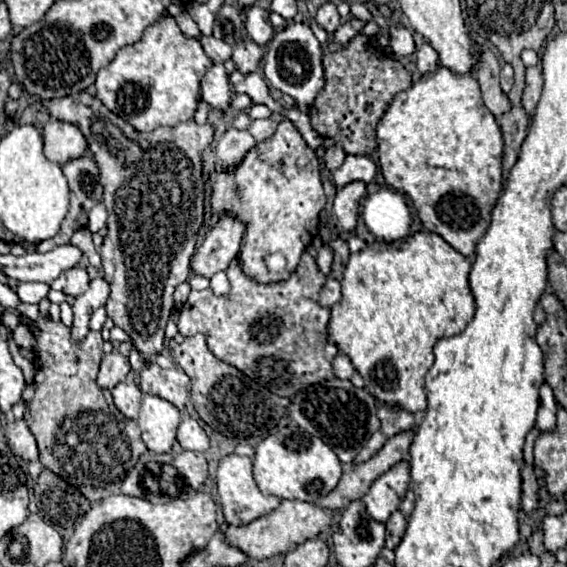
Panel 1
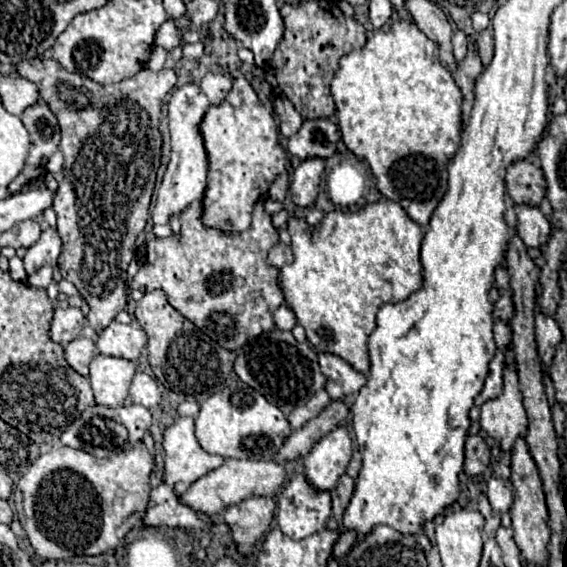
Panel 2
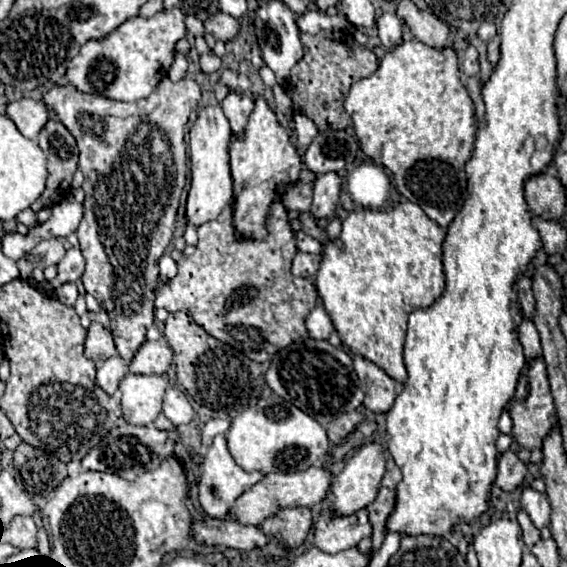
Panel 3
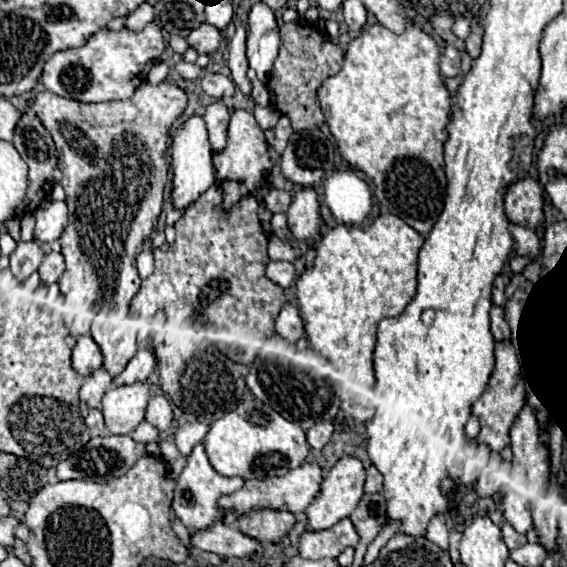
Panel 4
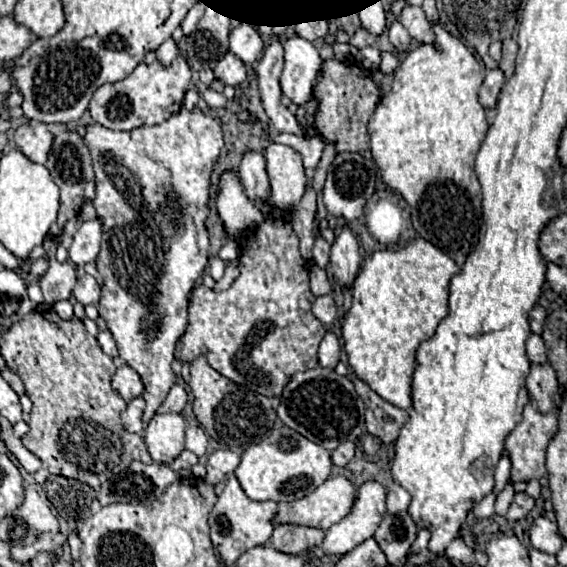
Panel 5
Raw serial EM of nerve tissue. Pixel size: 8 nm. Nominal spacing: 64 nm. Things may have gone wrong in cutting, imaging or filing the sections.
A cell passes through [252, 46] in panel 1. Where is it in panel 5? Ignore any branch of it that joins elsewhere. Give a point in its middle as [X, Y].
[231, 71]

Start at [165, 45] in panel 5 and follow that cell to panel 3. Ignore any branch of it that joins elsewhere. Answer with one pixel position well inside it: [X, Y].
[171, 0]

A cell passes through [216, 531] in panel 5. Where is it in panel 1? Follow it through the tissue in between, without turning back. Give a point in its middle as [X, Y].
[243, 502]

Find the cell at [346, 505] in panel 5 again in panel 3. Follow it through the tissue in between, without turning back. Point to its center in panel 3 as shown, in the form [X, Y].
[307, 489]

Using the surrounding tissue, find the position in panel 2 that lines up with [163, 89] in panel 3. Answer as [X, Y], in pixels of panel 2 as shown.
[144, 74]

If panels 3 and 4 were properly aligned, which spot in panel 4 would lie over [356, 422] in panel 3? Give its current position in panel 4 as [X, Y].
[336, 430]

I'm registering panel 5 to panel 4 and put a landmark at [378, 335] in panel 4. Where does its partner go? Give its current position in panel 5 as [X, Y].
[415, 360]

